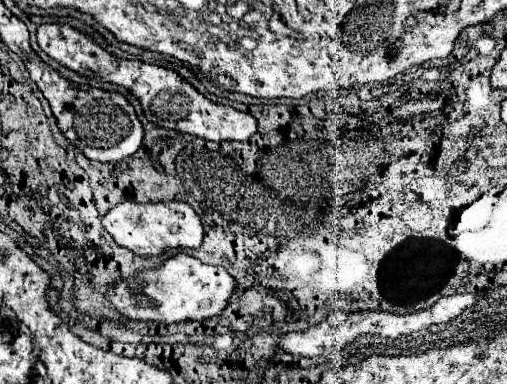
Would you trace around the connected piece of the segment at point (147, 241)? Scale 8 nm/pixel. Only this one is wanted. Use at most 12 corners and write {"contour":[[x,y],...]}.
{"contour":[[124,200],[102,216],[116,244],[140,256],[198,248],[186,202]]}

